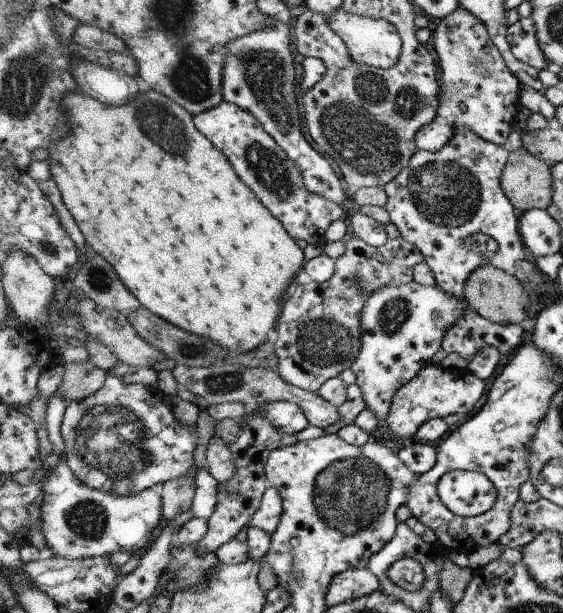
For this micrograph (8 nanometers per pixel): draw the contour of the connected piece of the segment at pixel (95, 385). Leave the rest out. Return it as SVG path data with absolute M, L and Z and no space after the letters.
M94 362L66 364L68 372L64 379L61 394L68 403L76 402L86 396L96 394L106 386L108 374Z

